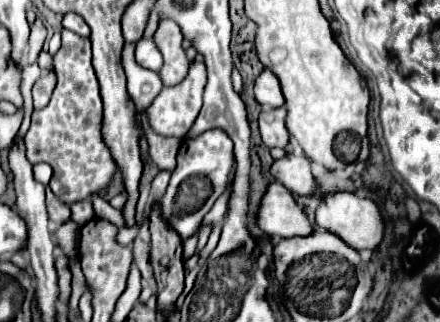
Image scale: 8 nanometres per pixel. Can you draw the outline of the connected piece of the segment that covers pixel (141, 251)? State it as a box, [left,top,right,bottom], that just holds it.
[133,237,155,285]

